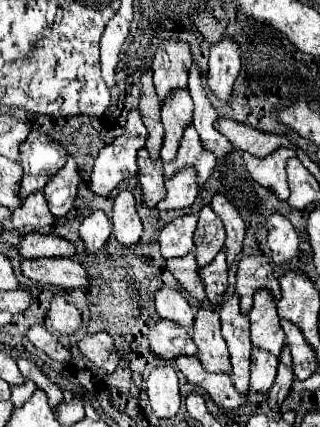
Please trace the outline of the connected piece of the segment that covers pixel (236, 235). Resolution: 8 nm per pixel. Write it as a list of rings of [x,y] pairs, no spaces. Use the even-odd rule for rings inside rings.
[[[215,194],[213,202],[211,202],[213,212],[221,218],[227,238],[225,238],[225,254],[227,254],[227,264],[231,266],[235,256],[241,252],[241,244],[243,244],[243,236],[245,236],[245,224],[239,216],[239,212],[235,210],[235,206],[223,196],[223,194]]]

